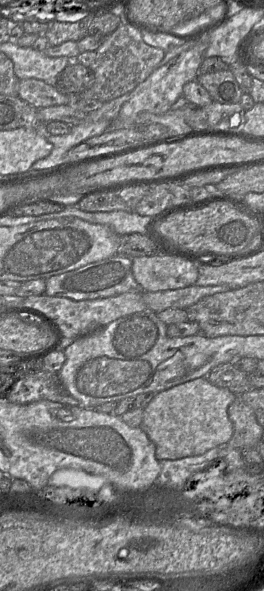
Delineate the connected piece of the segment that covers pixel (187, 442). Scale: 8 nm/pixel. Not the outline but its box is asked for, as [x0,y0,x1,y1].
[141,377,237,461]

